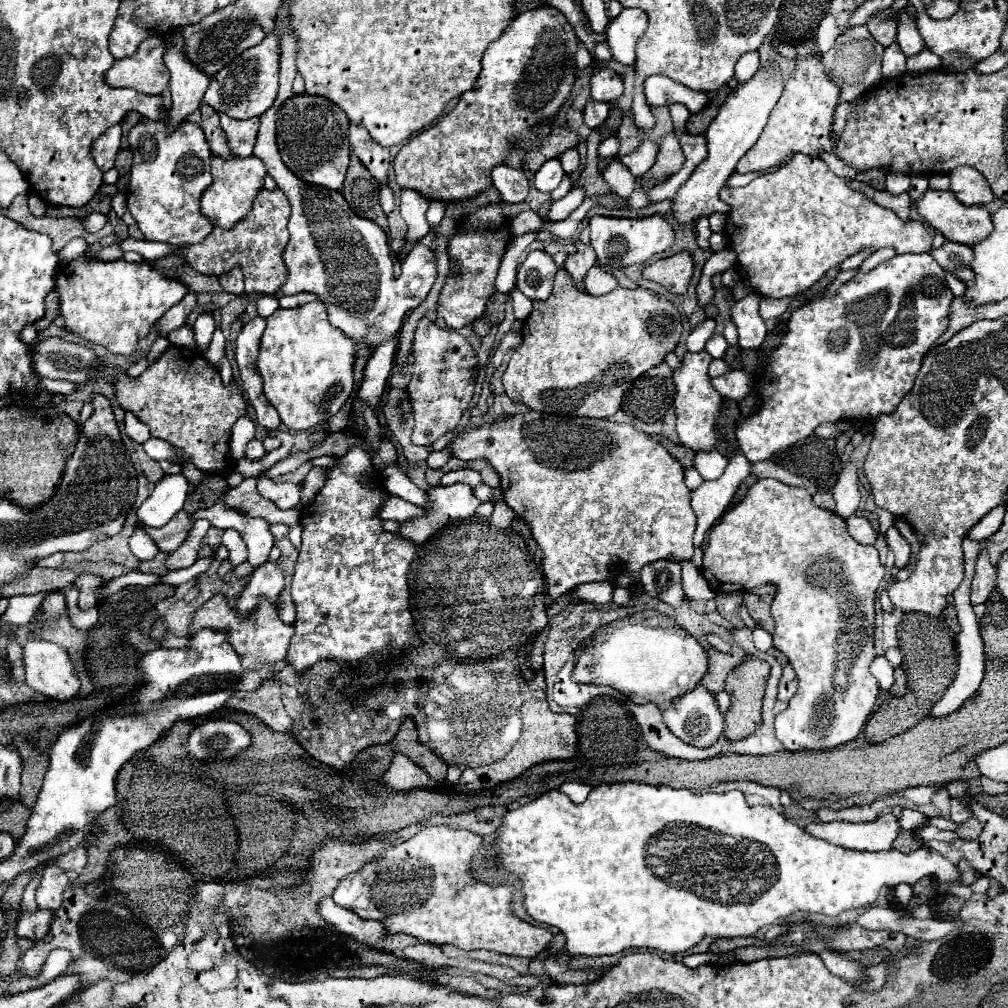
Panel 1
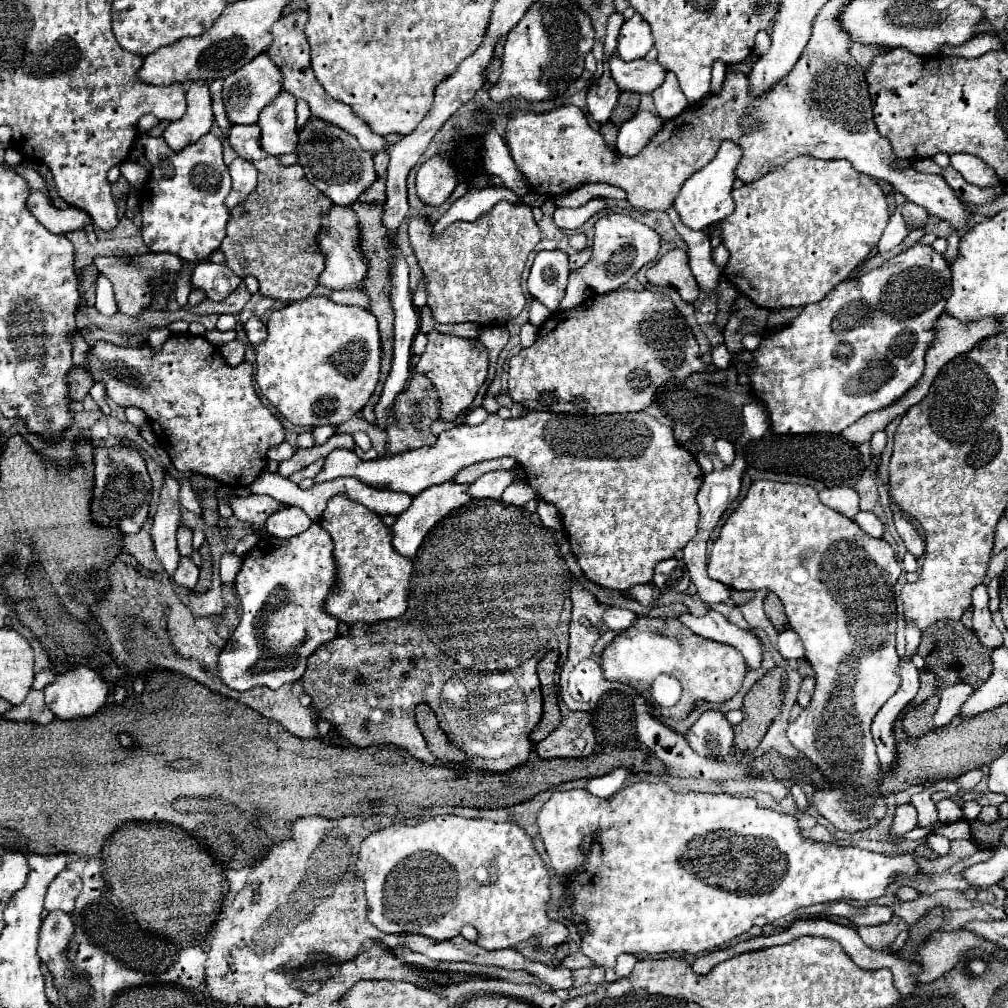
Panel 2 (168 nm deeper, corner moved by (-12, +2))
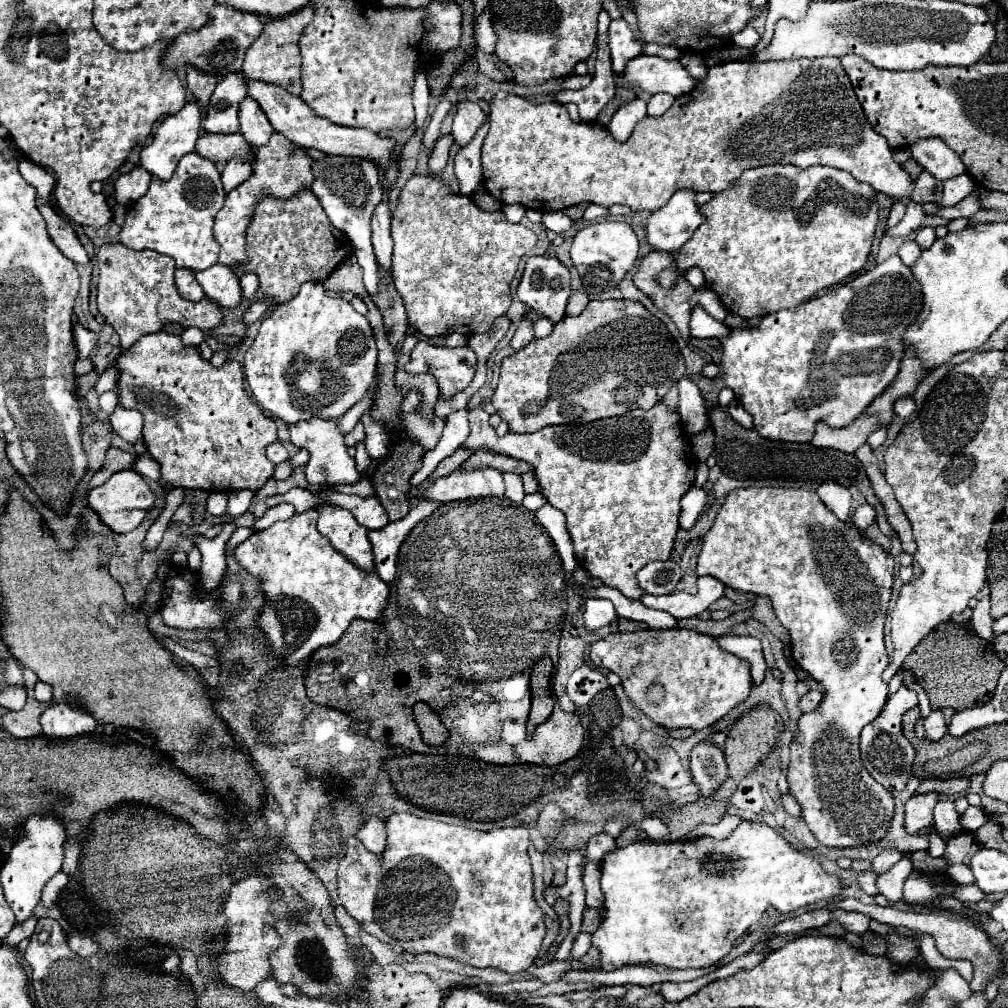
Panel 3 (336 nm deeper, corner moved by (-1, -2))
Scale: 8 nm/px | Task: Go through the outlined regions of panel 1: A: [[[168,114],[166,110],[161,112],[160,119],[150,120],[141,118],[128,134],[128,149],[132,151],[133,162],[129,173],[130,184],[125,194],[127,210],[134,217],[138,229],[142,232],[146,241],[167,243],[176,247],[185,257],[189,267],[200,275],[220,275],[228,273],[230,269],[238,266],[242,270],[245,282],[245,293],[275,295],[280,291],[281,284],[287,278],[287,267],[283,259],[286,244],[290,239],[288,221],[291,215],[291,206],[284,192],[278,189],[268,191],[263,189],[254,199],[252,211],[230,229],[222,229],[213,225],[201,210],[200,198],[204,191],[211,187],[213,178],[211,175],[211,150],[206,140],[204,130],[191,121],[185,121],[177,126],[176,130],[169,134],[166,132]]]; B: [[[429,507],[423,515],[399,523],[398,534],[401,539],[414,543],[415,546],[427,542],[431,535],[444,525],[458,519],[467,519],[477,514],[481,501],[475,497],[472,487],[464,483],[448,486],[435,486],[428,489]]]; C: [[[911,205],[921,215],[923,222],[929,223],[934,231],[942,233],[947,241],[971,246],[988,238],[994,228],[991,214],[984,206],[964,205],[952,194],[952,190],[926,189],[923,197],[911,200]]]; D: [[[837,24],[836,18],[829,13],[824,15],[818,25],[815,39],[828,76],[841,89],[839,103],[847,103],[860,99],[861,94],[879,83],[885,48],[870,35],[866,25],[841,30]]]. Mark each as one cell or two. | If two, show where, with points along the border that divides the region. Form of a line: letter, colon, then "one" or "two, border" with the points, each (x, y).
A: two, border (215, 226), (199, 242), (184, 245), (179, 249)
B: one
C: one
D: two, border (842, 30), (831, 47), (822, 54)

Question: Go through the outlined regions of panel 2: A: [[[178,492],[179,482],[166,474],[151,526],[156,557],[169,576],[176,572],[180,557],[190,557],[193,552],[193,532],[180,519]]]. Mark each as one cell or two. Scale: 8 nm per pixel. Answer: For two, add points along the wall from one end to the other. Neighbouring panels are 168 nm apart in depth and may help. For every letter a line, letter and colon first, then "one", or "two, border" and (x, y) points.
A: two, border (181, 523), (176, 529), (176, 547), (180, 556)

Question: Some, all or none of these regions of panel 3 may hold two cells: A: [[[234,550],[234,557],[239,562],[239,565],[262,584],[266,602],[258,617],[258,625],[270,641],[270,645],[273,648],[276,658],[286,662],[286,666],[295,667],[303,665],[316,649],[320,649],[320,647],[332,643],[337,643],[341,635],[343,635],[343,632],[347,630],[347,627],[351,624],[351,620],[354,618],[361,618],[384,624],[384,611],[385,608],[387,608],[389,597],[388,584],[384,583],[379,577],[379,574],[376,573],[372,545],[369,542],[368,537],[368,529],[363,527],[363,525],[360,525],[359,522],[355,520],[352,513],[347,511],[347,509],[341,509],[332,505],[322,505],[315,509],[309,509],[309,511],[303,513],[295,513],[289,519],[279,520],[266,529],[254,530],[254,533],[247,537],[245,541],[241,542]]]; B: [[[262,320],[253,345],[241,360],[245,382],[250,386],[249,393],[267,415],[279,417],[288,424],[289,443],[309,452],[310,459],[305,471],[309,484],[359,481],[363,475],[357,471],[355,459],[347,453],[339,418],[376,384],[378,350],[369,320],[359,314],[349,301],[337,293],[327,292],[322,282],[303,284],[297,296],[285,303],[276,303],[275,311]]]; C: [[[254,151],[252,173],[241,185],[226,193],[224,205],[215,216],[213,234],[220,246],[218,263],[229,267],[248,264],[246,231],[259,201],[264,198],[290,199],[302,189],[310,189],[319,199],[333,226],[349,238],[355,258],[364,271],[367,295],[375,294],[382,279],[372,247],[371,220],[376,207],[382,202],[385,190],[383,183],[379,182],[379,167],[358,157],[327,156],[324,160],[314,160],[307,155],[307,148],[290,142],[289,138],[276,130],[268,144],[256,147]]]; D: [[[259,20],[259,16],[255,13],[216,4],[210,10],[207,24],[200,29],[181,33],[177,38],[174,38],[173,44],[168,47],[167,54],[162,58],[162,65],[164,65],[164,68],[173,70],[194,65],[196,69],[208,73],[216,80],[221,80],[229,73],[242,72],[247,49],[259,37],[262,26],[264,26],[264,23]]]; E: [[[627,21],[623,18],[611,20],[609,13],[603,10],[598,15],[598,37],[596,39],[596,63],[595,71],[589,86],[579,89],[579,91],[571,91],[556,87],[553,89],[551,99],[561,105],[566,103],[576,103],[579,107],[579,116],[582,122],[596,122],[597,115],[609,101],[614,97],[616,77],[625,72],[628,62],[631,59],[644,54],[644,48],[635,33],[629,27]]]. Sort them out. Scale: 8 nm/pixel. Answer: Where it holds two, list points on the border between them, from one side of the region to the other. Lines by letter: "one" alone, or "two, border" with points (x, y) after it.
A: two, border (316, 508), (316, 528), (352, 562), (365, 570), (374, 570)
B: two, border (338, 418), (313, 416), (288, 424)
C: two, border (314, 160), (311, 166), (314, 180), (310, 188)
D: one
E: two, border (612, 20), (608, 24), (607, 37), (611, 70), (616, 76)

